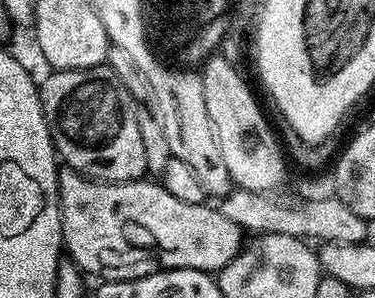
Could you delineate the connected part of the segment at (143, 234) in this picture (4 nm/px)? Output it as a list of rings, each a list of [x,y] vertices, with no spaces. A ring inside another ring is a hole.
[[[69,168],[59,169],[58,172],[58,199],[60,200],[60,208],[62,209],[62,244],[65,253],[68,255],[69,261],[76,263],[83,275],[102,274],[105,270],[110,270],[117,264],[121,258],[129,256],[133,250],[151,250],[158,257],[157,265],[168,270],[204,270],[207,272],[217,272],[223,270],[237,254],[243,253],[244,231],[228,220],[228,216],[224,216],[221,209],[210,207],[210,204],[201,202],[200,204],[184,204],[184,200],[172,196],[172,192],[168,192],[157,181],[146,182],[147,180],[139,180],[137,182],[95,182],[93,178],[86,177],[85,174],[78,174],[75,170]]]

